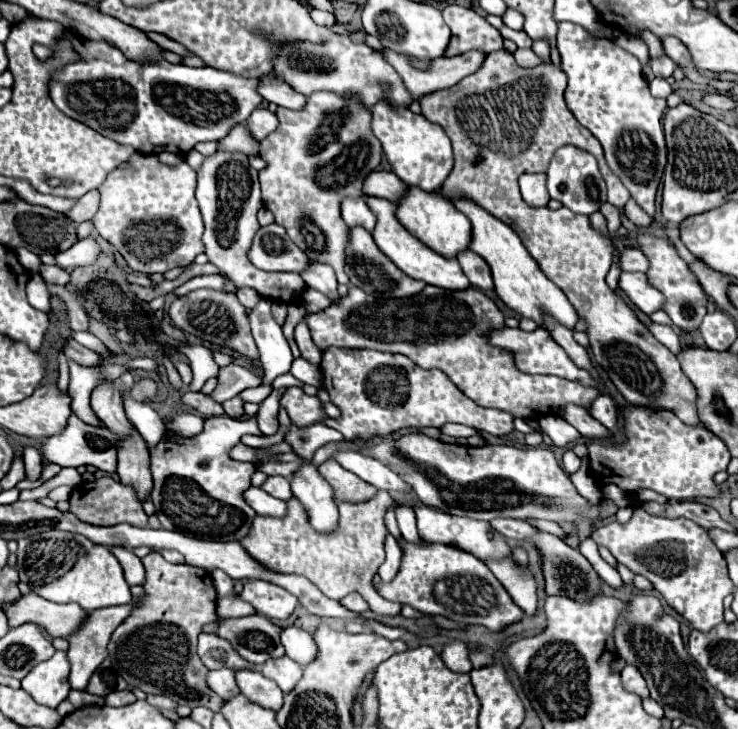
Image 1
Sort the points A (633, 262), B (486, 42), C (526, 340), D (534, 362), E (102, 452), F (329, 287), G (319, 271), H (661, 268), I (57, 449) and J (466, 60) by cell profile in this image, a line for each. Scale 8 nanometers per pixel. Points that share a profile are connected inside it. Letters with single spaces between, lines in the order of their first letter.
A
B
C D
E I
F G
H
J

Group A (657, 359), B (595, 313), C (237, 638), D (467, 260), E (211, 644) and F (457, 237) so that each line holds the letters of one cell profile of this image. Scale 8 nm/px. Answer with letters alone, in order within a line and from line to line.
A B
C
D
E
F

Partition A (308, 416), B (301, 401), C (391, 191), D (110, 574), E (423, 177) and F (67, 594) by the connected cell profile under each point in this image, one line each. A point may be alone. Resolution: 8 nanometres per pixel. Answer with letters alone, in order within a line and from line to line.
A B
C
D F
E

